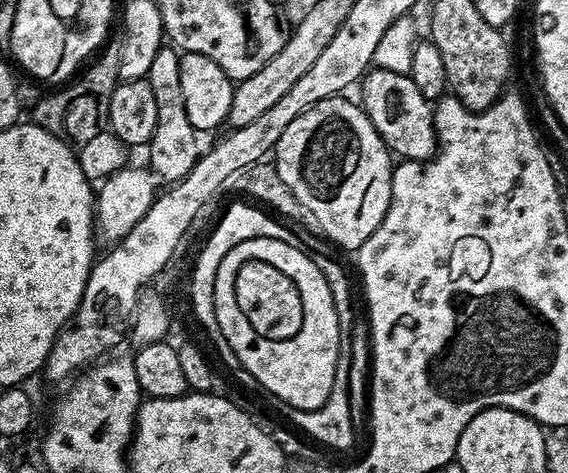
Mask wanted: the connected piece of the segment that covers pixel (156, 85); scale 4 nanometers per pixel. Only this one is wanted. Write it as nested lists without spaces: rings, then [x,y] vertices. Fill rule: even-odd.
[[[160,49],[158,56],[154,56],[154,61],[150,64],[150,72],[146,79],[154,91],[154,101],[158,108],[158,124],[154,128],[152,141],[146,147],[146,153],[152,157],[150,169],[153,175],[160,180],[165,178],[168,184],[175,184],[186,177],[202,153],[202,146],[196,143],[198,131],[190,124],[190,116],[186,116],[180,59],[181,55],[175,49]]]

